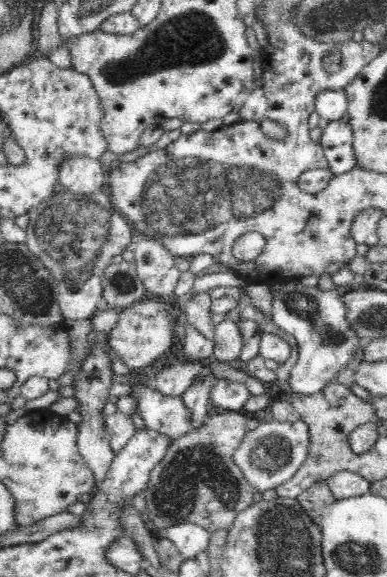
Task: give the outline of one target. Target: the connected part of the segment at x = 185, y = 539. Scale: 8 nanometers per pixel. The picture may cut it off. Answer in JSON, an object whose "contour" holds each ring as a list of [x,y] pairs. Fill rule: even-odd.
{"contour":[[[182,522],[169,527],[165,535],[177,547],[184,560],[192,560],[207,549],[211,533],[196,524]]]}

